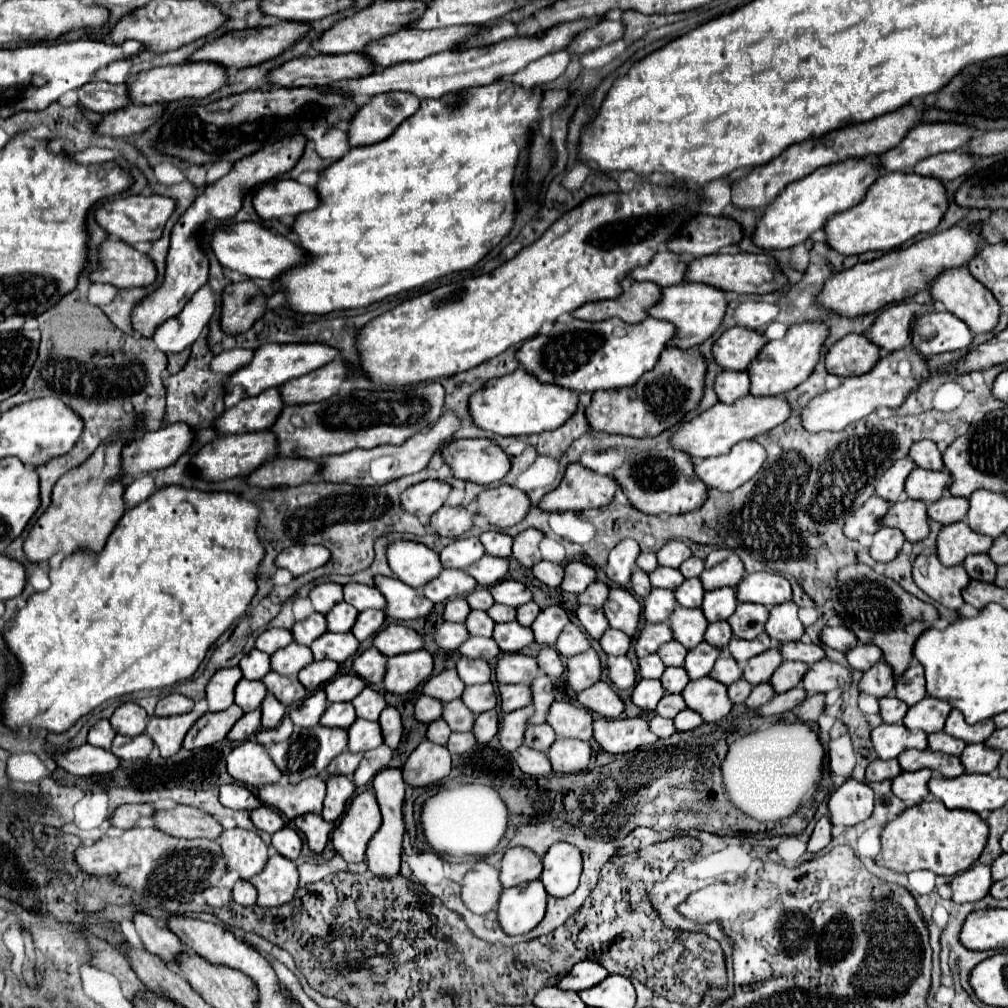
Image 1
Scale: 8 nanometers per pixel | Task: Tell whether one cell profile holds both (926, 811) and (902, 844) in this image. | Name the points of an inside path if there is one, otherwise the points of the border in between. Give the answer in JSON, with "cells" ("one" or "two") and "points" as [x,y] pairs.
{"cells":"one","points":[[927,829]]}

